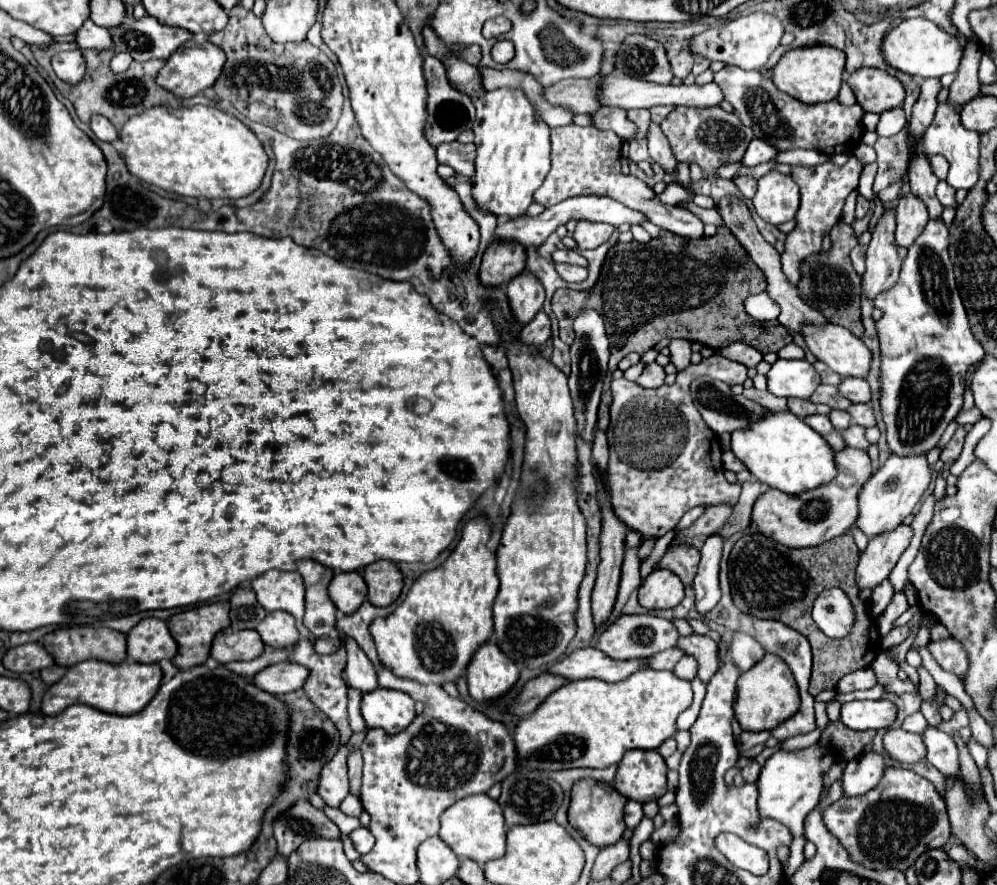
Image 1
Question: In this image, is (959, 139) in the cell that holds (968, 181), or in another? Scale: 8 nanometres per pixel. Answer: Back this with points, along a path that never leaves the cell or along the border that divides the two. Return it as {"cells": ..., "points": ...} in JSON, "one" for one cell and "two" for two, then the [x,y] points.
{"cells":"one","points":[[963,183]]}

